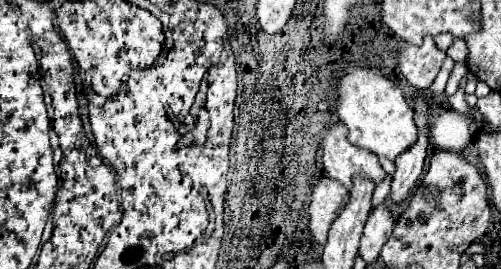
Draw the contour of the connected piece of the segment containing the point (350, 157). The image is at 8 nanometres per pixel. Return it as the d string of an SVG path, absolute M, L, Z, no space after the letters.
M334 124L326 132L322 140L322 164L324 172L332 180L342 182L348 190L356 174L370 178L376 186L386 178L376 154L348 142L348 128L344 128L344 124Z

